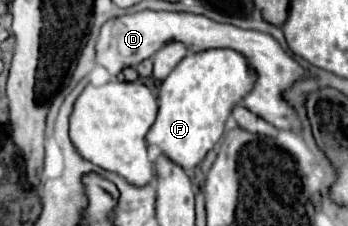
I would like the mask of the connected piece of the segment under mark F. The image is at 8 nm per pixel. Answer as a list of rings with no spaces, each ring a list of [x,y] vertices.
[[[205,50],[187,54],[187,58],[177,64],[177,68],[163,80],[159,88],[159,114],[147,134],[147,142],[157,144],[165,156],[169,156],[173,162],[179,162],[179,166],[183,166],[185,170],[195,168],[197,164],[201,164],[205,154],[213,150],[213,146],[219,142],[225,132],[225,122],[229,114],[233,112],[235,104],[251,92],[255,82],[257,72],[249,66],[247,58],[235,50]]]

